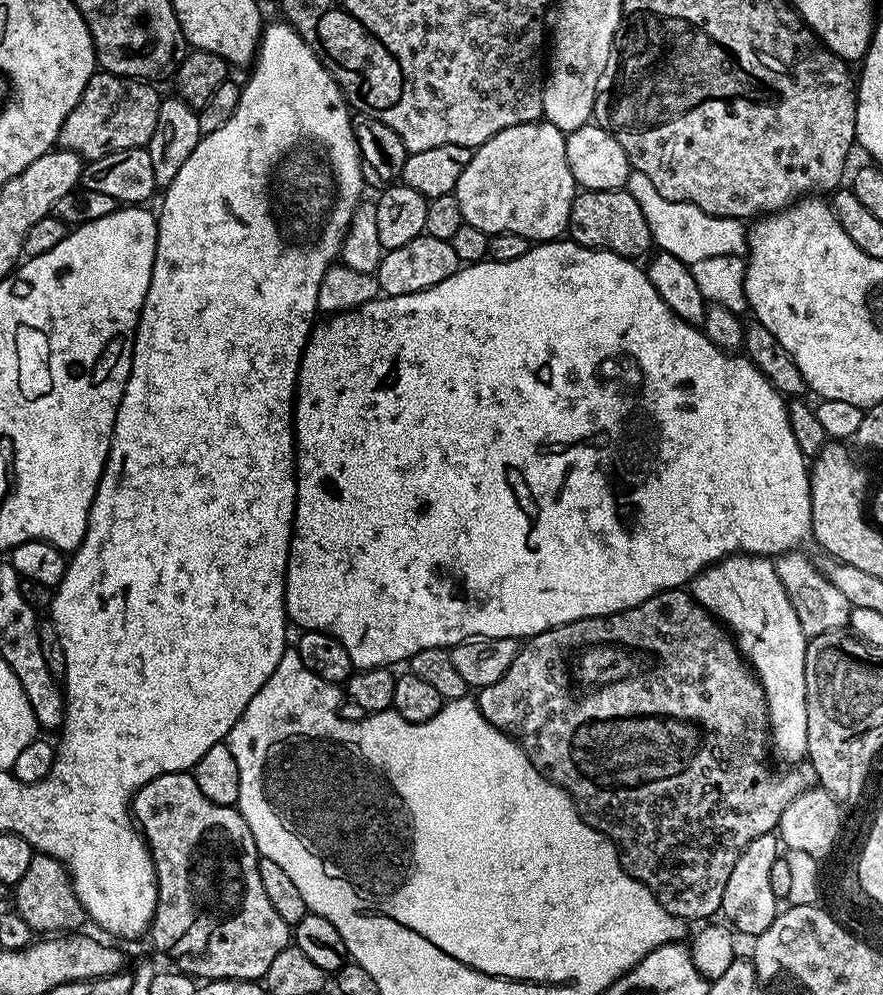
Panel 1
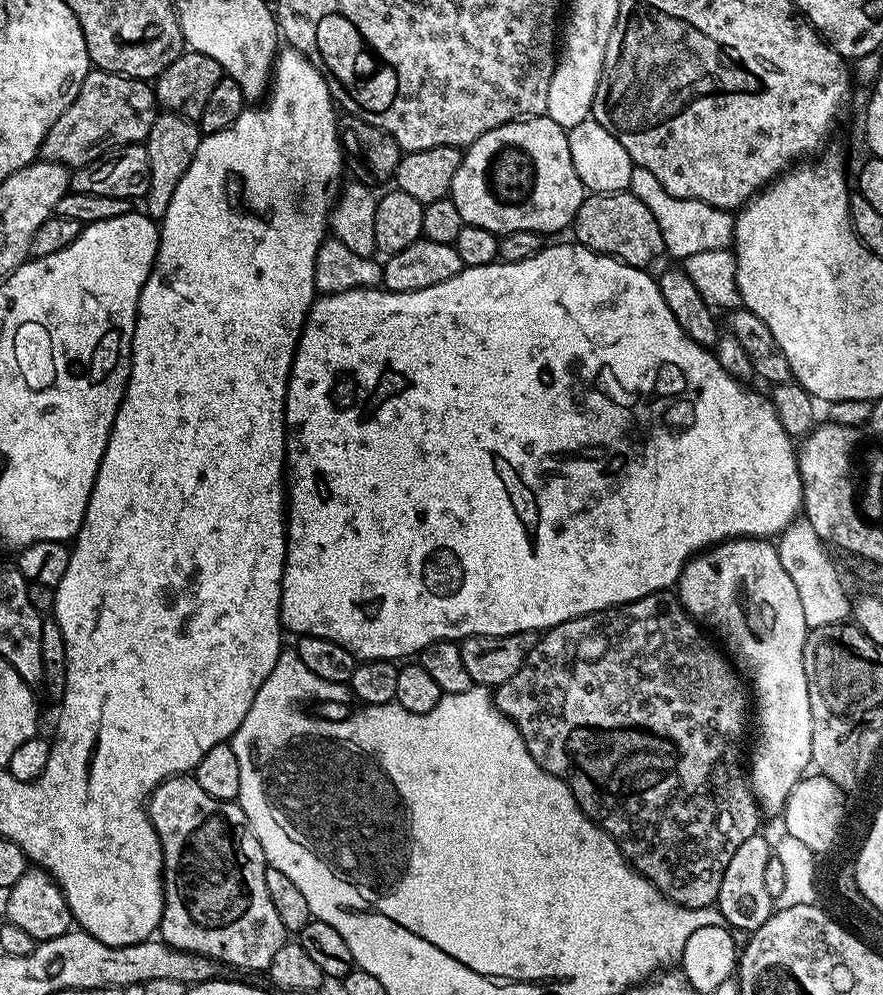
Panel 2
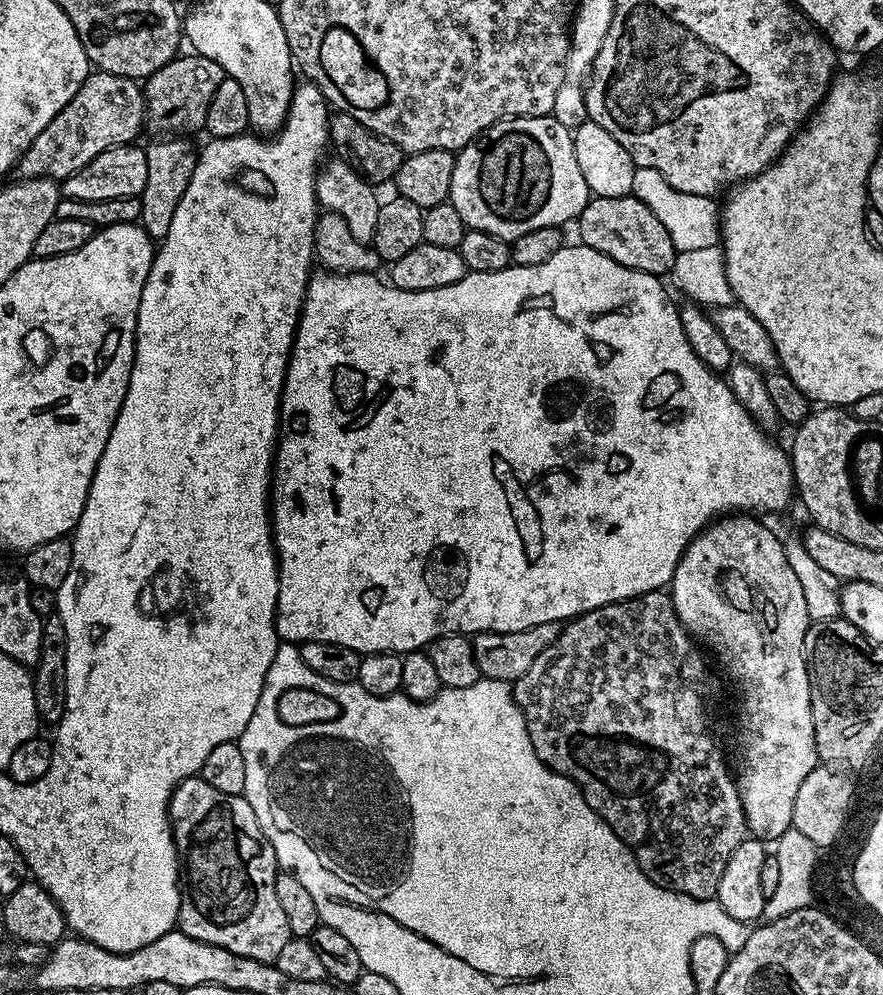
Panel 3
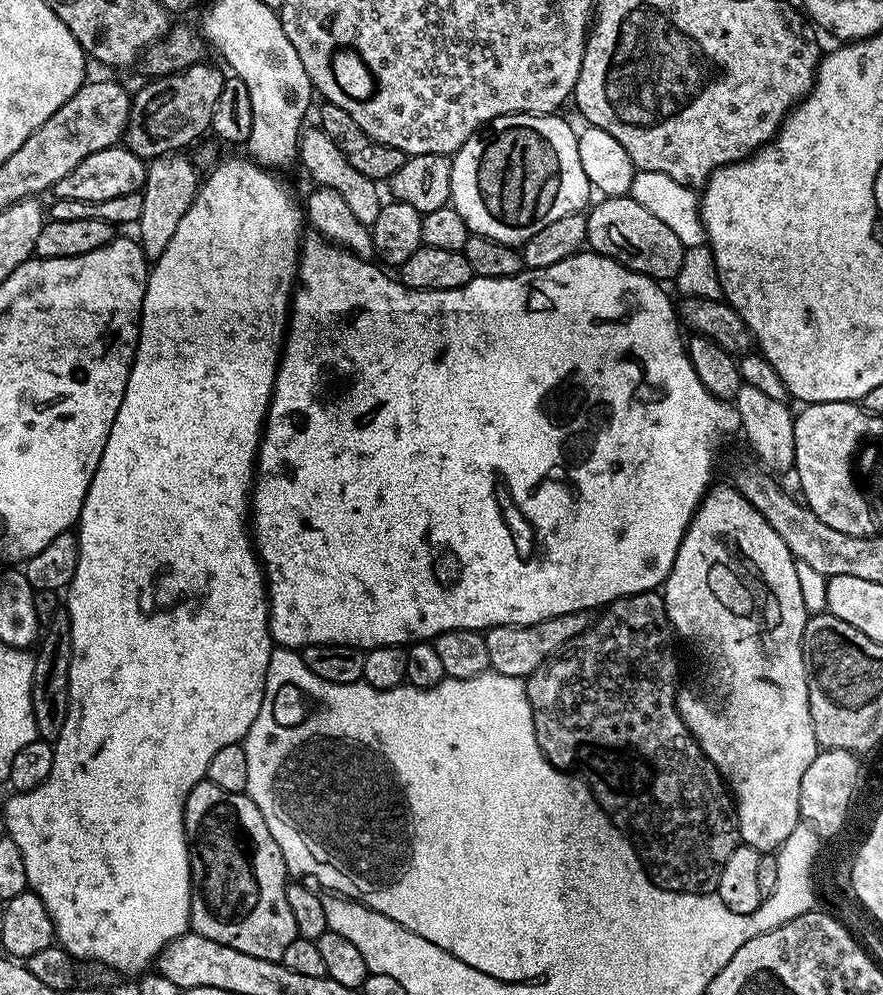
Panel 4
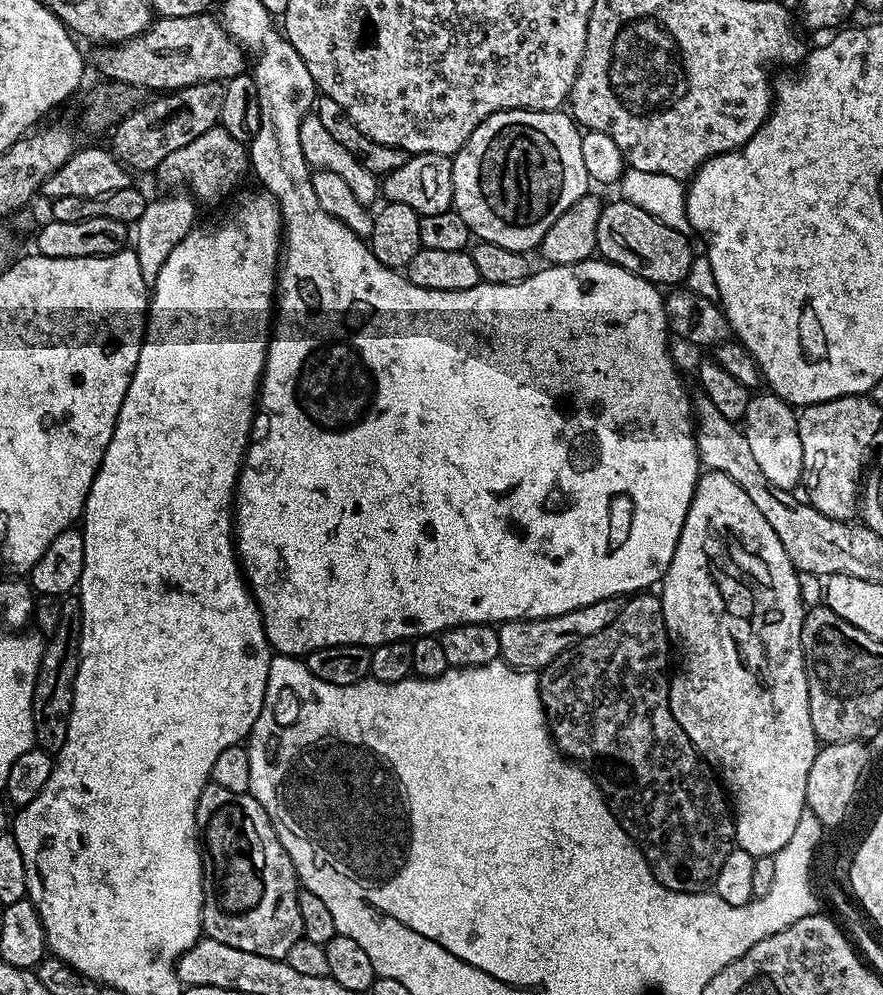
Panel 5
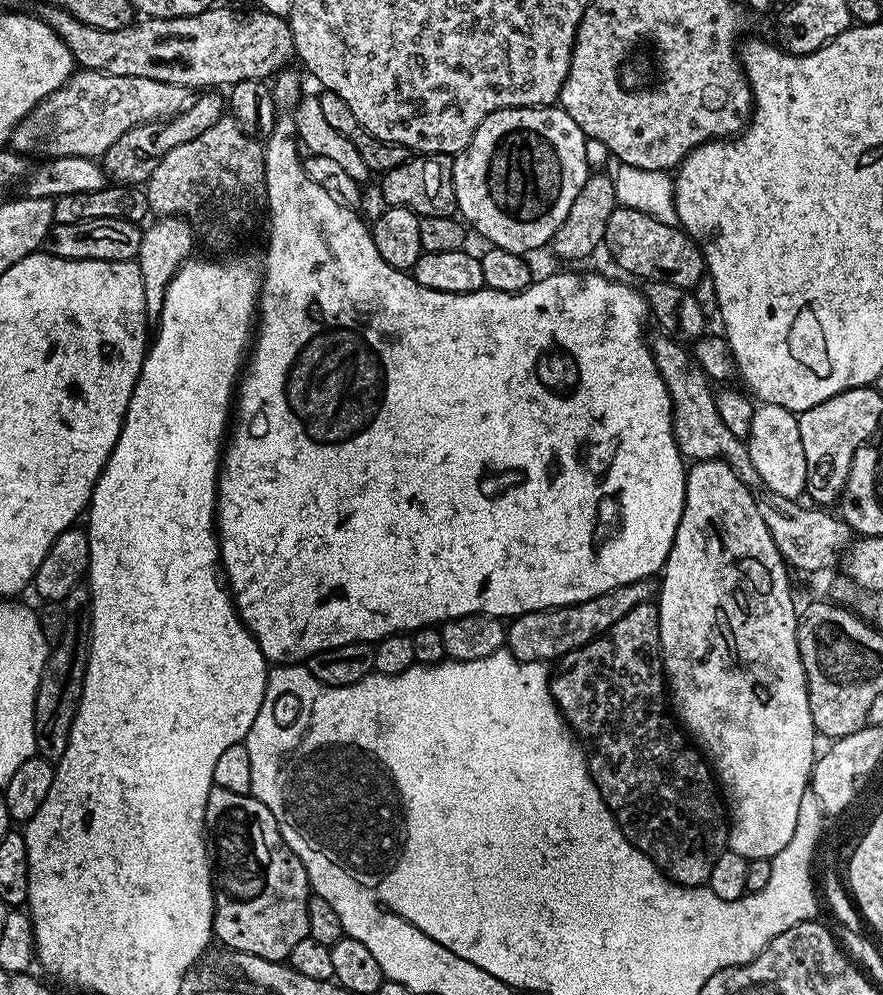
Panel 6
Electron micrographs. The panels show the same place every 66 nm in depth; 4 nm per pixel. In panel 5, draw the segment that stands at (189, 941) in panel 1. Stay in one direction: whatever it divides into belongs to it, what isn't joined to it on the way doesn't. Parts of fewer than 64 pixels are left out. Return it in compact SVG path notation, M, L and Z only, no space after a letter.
M210 782L198 798L196 826L203 830L202 844L206 849L204 901L200 911L203 935L214 942L226 942L226 946L234 946L234 950L262 954L262 958L282 960L288 957L290 946L304 934L302 914L298 914L298 894L302 888L296 878L294 862L290 862L290 854L286 854L266 810L262 810L248 792L222 790L222 786Z

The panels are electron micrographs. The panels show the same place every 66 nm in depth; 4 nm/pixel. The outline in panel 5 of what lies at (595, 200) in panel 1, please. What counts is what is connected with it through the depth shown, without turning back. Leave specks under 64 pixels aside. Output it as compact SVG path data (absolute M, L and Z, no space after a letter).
M616 198L613 204L605 203L598 218L596 252L609 264L617 264L638 278L646 278L654 285L680 286L685 283L688 274L690 253L685 233L674 230L658 218L638 210L629 200Z

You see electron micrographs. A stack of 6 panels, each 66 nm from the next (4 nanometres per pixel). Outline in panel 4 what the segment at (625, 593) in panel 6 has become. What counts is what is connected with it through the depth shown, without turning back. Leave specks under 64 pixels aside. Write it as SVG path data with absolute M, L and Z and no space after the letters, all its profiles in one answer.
M571 612L570 614L558 614L554 618L546 618L537 624L507 624L490 628L484 632L486 638L486 651L490 654L489 669L503 676L518 676L527 678L542 666L545 660L556 652L566 642L578 638L590 626L588 612Z

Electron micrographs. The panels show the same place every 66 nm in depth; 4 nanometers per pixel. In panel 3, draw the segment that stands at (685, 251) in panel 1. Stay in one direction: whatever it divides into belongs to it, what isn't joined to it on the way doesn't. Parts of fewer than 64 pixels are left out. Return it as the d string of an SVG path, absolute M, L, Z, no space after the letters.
M637 168L634 174L634 186L631 195L636 196L644 203L666 226L666 234L670 234L670 242L674 242L677 253L686 250L705 249L706 246L719 245L720 239L720 214L721 209L717 201L711 196L698 194L682 194L682 190L674 190L658 170Z

